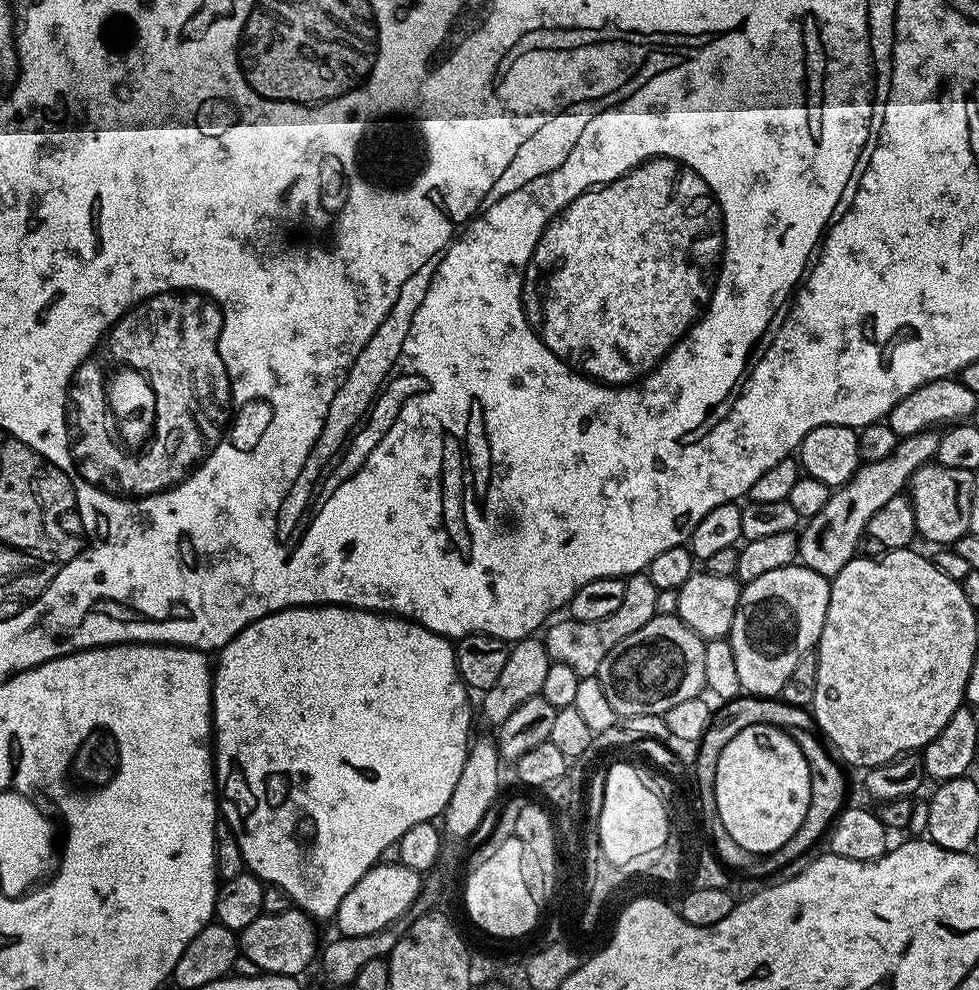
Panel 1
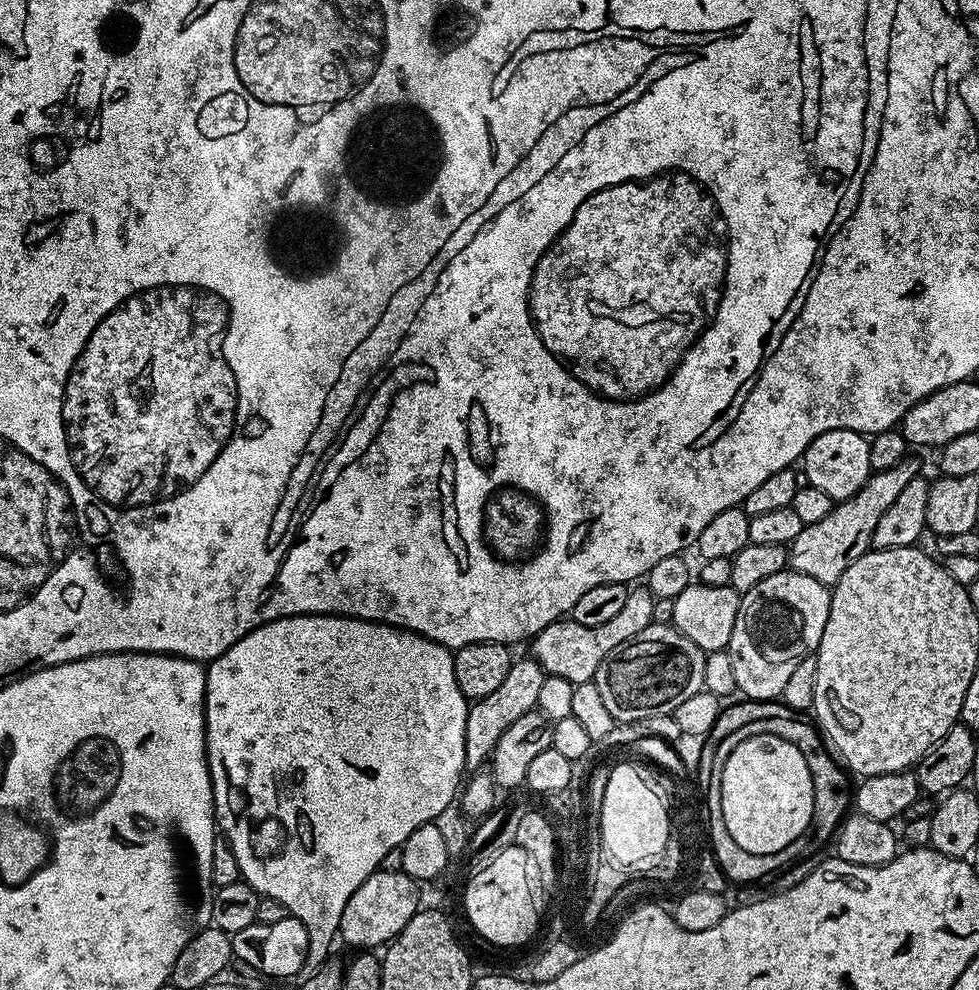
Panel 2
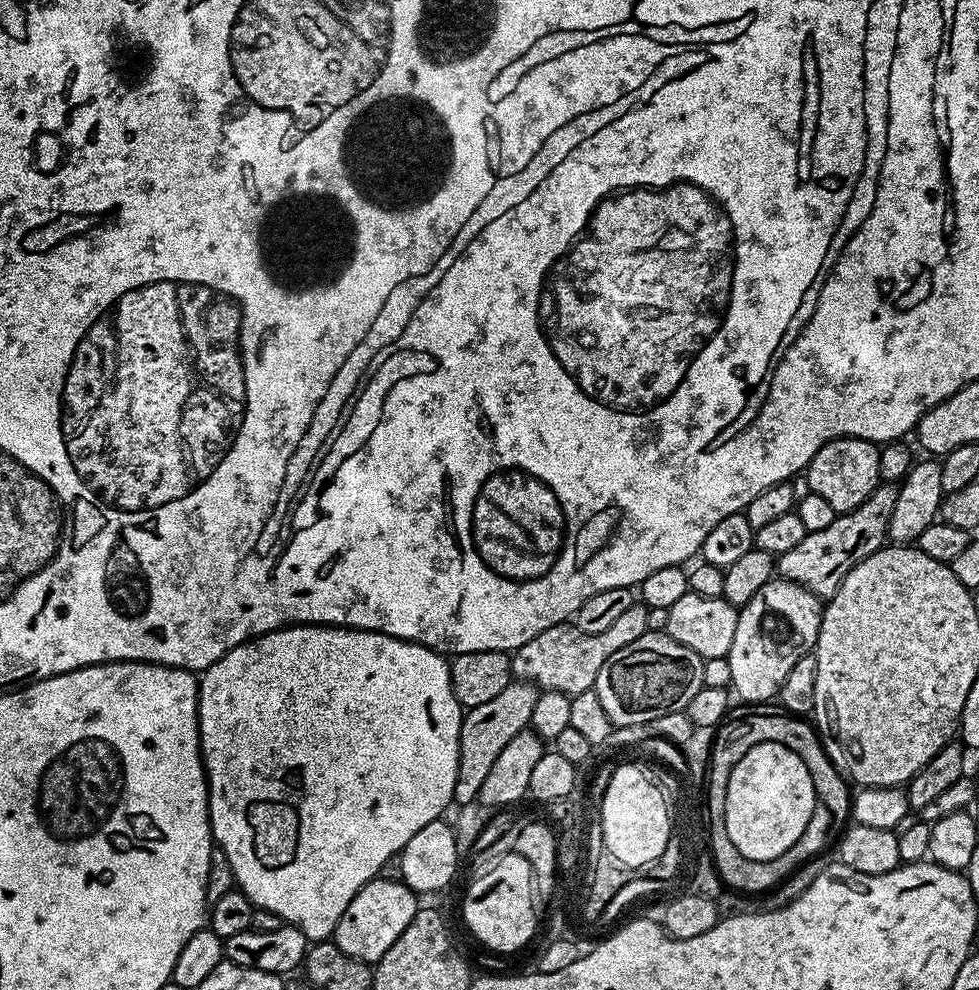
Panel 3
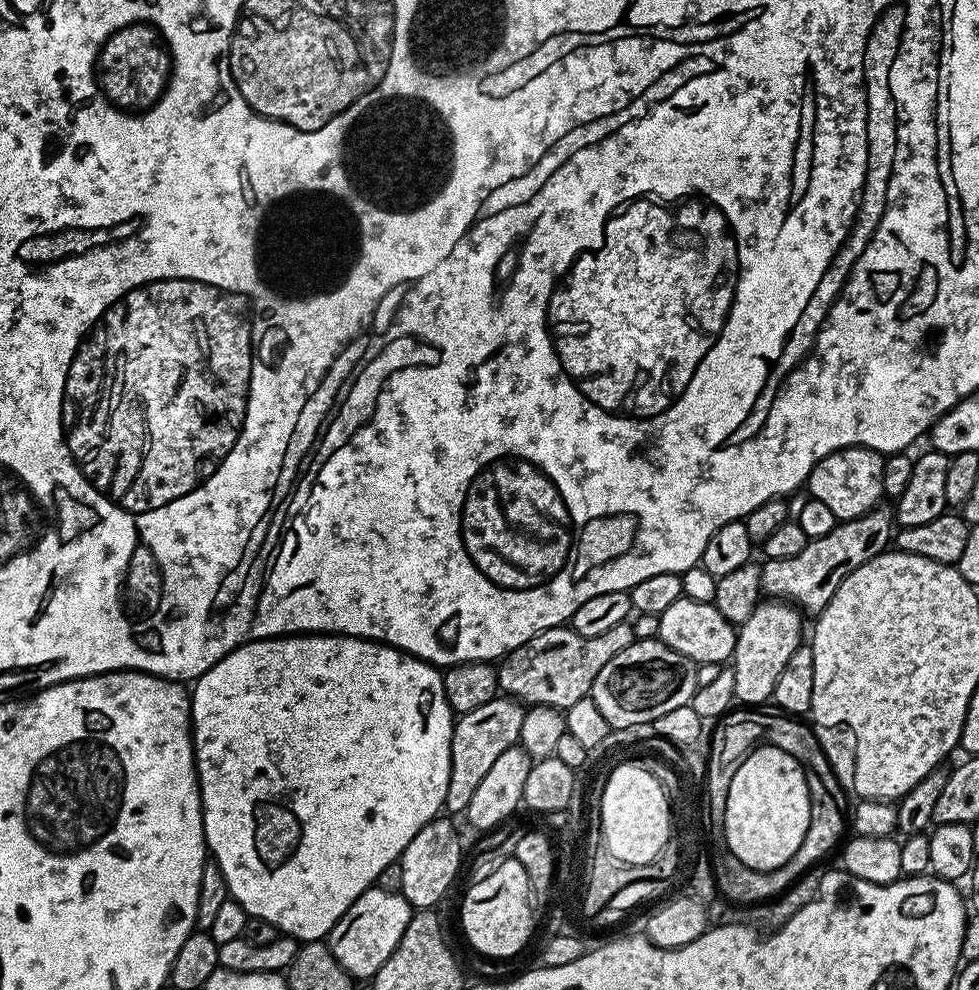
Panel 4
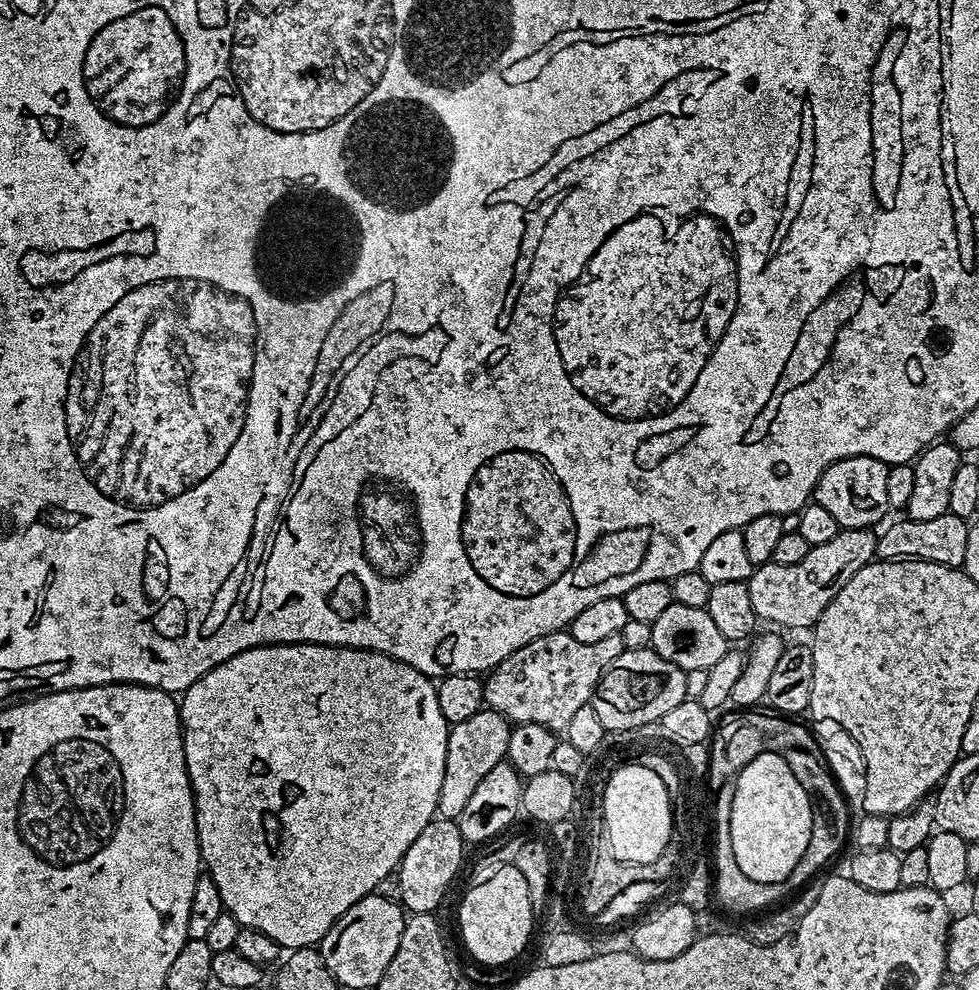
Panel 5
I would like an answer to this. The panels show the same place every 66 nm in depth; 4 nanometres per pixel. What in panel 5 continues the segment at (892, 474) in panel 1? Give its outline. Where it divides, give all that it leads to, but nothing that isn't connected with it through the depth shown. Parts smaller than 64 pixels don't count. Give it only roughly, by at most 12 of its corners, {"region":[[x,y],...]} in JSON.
{"region":[[841,528],[802,562],[746,581],[757,621],[811,629],[876,559],[877,533]]}

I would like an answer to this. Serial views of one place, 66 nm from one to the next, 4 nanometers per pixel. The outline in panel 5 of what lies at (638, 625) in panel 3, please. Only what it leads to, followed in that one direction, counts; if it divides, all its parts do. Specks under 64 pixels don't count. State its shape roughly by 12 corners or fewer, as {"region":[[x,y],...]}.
{"region":[[568,630],[487,673],[485,705],[563,733],[624,649]]}

